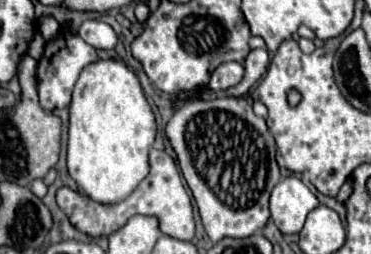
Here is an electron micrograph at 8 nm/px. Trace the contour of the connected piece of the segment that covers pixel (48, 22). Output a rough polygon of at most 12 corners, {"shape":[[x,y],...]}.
{"shape":[[53,17],[39,19],[39,31],[45,41],[59,33],[61,25]]}

